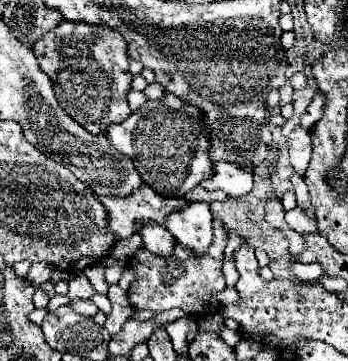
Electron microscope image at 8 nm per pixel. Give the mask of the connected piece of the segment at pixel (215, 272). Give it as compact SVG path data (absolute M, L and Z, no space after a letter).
M213 221L213 231L215 237L211 249L203 257L195 257L195 253L187 253L187 249L183 249L181 245L177 245L175 253L167 259L155 257L153 253L145 253L145 249L139 249L129 261L129 267L133 267L137 273L137 279L131 283L127 293L131 307L151 309L155 313L179 307L195 317L217 313L219 311L217 293L225 289L221 263L223 263L223 249L227 245L227 231L221 225L221 221Z

